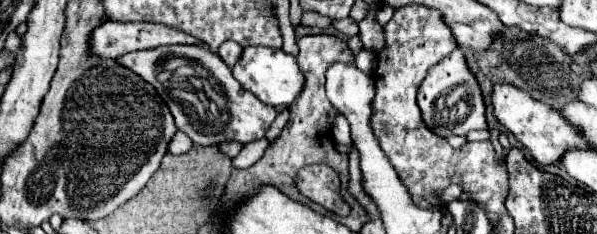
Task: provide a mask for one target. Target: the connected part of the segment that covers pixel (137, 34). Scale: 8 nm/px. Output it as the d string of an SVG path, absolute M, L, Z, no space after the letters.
M115 23L99 25L91 35L91 51L99 57L117 59L131 51L155 49L161 45L203 45L203 41L175 27L157 23Z

